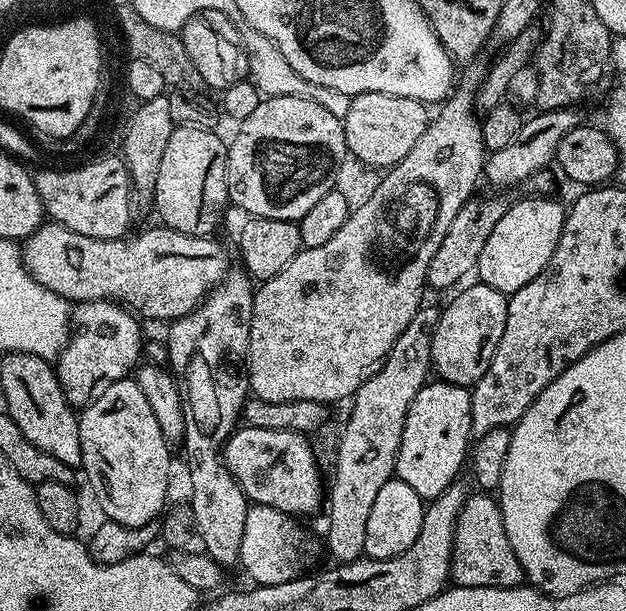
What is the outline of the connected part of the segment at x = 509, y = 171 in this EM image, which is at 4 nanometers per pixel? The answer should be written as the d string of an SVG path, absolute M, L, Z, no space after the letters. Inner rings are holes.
M575 107L555 108L549 112L537 111L537 116L532 116L529 120L527 117L521 123L518 134L514 142L510 142L510 146L502 146L502 150L491 153L485 159L483 179L489 180L496 188L512 188L523 180L524 183L531 181L534 173L545 171L555 161L562 138L566 138L570 130L581 127L582 120L576 111Z

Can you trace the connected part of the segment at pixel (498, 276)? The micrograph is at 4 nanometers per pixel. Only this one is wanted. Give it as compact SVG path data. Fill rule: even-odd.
M532 194L529 197L529 200L509 203L505 207L502 218L498 218L498 226L490 230L490 238L486 238L486 246L482 246L482 254L476 263L475 275L479 283L505 294L522 290L526 282L534 282L534 278L542 274L562 234L565 205L560 205L556 200L548 200L552 198L544 194Z

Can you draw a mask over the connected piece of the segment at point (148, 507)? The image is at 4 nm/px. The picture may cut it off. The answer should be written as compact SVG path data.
M135 379L116 380L105 384L98 395L83 405L79 413L80 445L82 446L82 472L88 475L88 484L105 512L107 519L114 524L127 528L140 528L151 520L157 519L165 511L164 499L168 496L168 475L172 472L172 456L168 453L170 441L162 434L146 394L137 386Z

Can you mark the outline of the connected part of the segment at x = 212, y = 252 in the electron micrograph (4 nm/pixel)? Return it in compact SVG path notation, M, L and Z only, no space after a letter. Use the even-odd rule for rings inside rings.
M45 222L33 236L23 241L24 264L38 283L46 286L46 290L58 294L63 300L69 302L114 300L145 321L148 319L171 322L193 312L207 298L209 292L224 281L230 271L228 252L216 241L216 238L191 236L173 228L155 227L148 228L137 236L129 235L118 240L99 240L90 238L86 234L78 234L64 224Z

